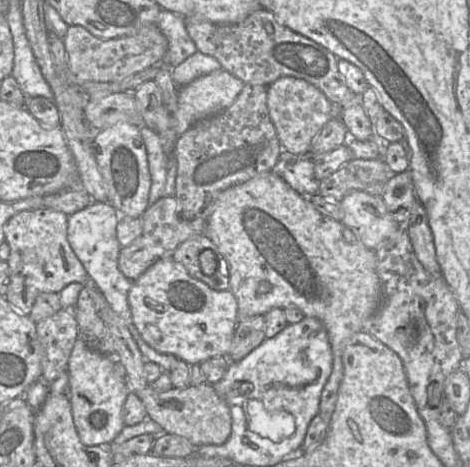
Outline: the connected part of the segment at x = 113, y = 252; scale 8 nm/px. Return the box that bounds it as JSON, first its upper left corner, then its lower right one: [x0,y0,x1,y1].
[67,201,180,372]

